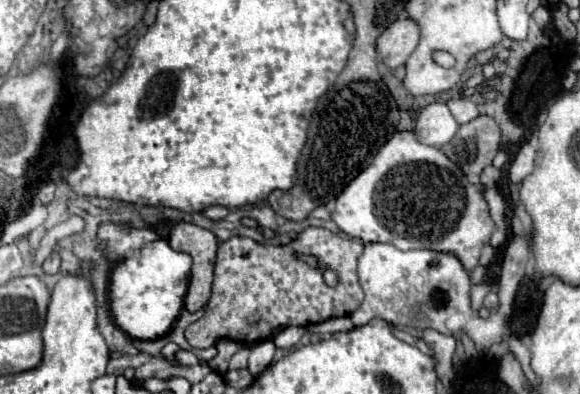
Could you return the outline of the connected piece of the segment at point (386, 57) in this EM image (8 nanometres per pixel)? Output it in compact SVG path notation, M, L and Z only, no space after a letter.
M401 18L389 24L377 38L377 54L381 62L395 70L407 62L419 42L419 26L411 18Z

